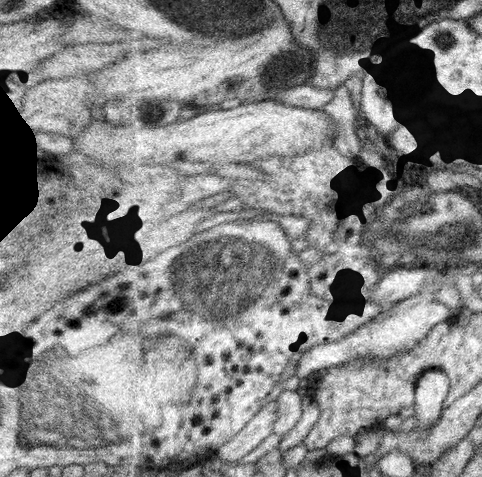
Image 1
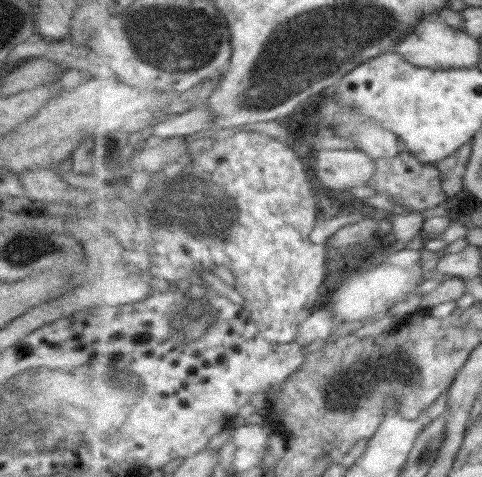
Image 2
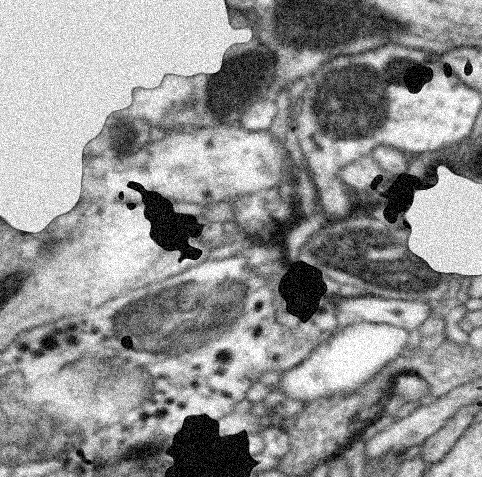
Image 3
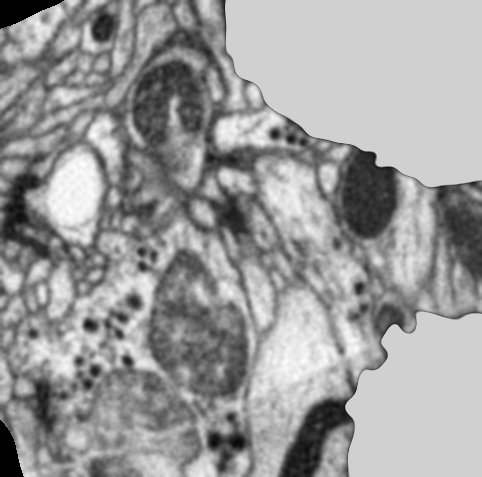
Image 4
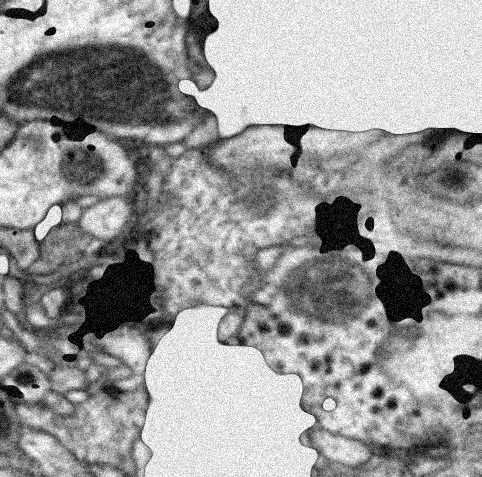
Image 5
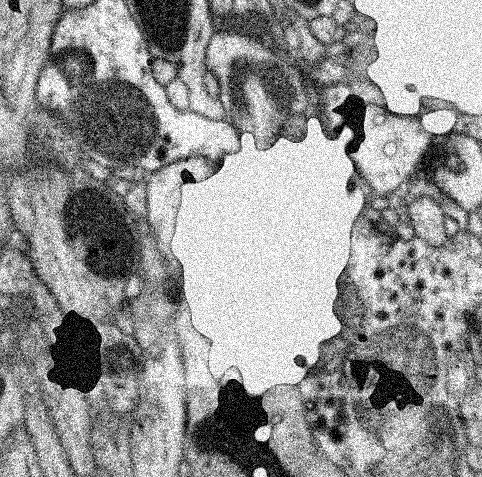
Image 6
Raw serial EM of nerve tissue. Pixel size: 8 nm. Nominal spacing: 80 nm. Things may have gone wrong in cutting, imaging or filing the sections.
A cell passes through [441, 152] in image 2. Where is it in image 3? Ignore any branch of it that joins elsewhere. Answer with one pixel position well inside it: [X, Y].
[405, 100]

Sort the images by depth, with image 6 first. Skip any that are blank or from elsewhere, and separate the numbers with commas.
6, 4, 3, 1, 5, 2

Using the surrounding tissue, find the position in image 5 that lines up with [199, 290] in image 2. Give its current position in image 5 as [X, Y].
[312, 262]

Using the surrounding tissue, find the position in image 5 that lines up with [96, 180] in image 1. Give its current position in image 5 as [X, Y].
[409, 158]

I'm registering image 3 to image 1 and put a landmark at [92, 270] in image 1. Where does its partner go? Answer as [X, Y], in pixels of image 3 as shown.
[48, 309]

